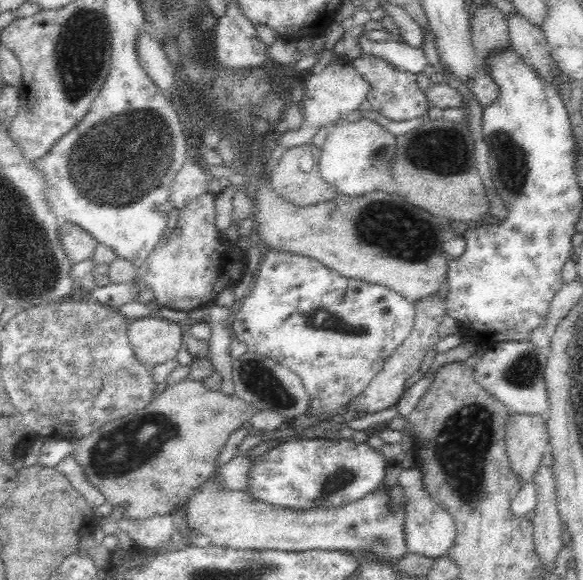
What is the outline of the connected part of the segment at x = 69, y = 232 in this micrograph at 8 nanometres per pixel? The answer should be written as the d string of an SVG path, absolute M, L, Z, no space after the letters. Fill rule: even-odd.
M61 221L59 233L61 233L61 245L73 261L78 263L92 258L98 244L95 238L91 237L91 233L69 221Z

